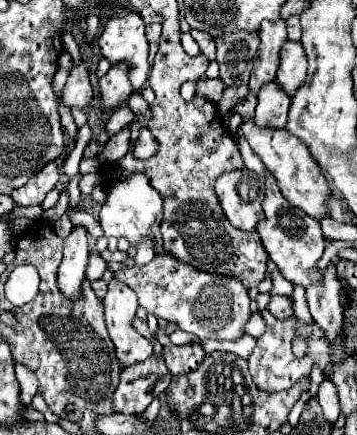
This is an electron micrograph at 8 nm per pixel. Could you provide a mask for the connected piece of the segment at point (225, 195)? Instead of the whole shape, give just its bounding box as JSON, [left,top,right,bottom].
[215,168,265,230]

